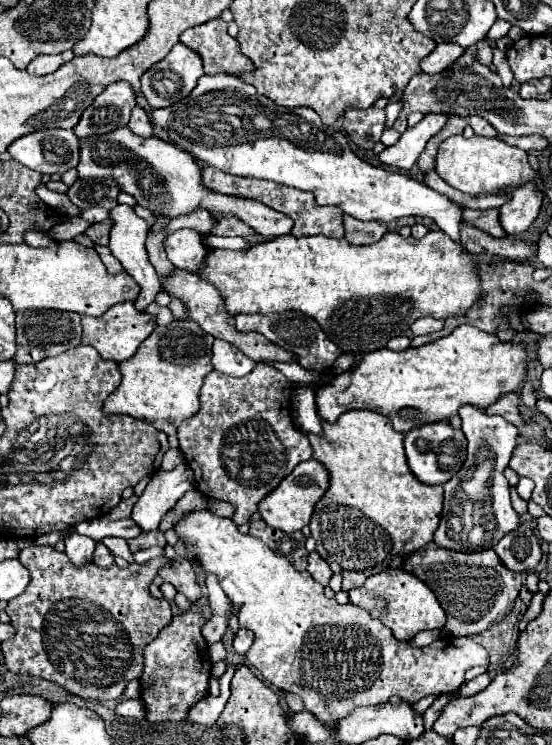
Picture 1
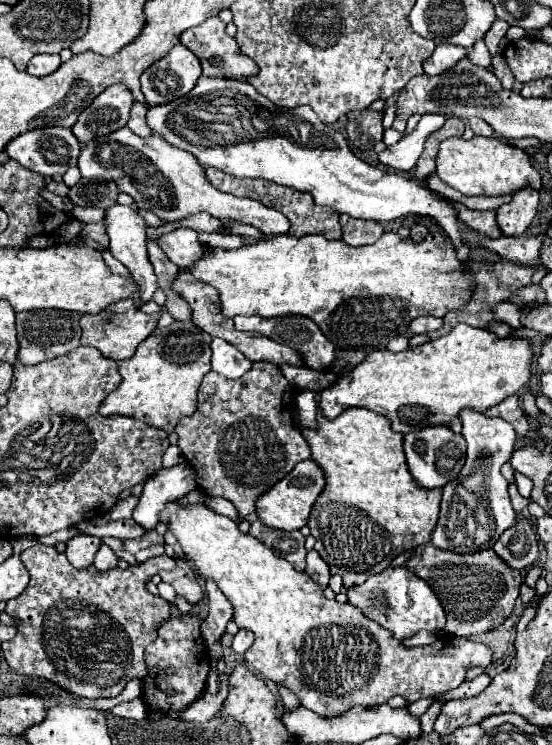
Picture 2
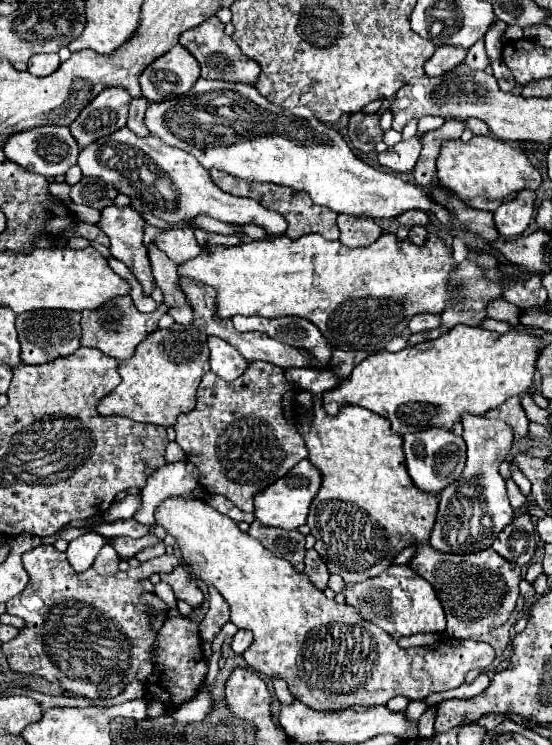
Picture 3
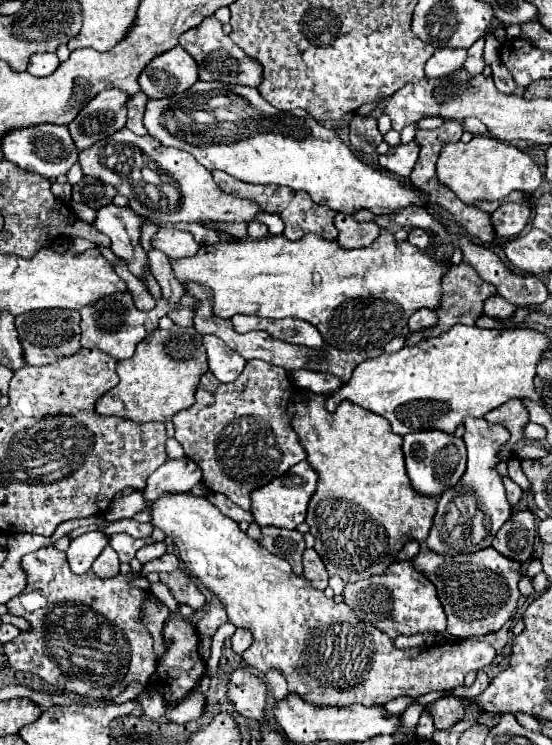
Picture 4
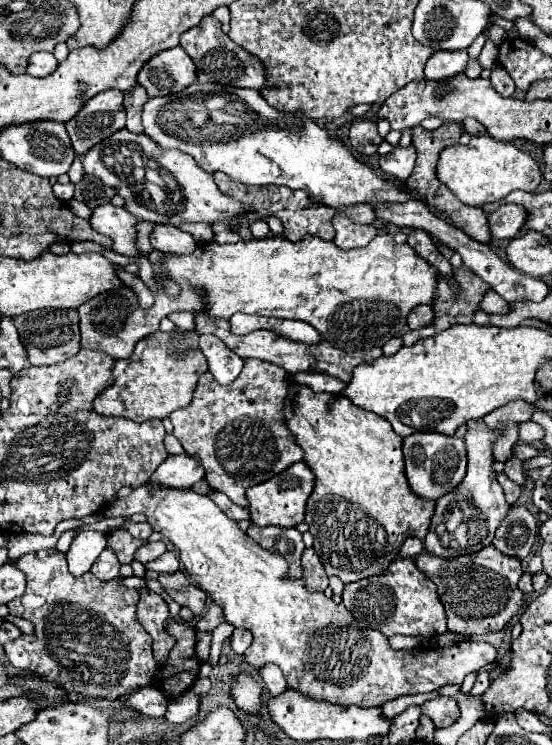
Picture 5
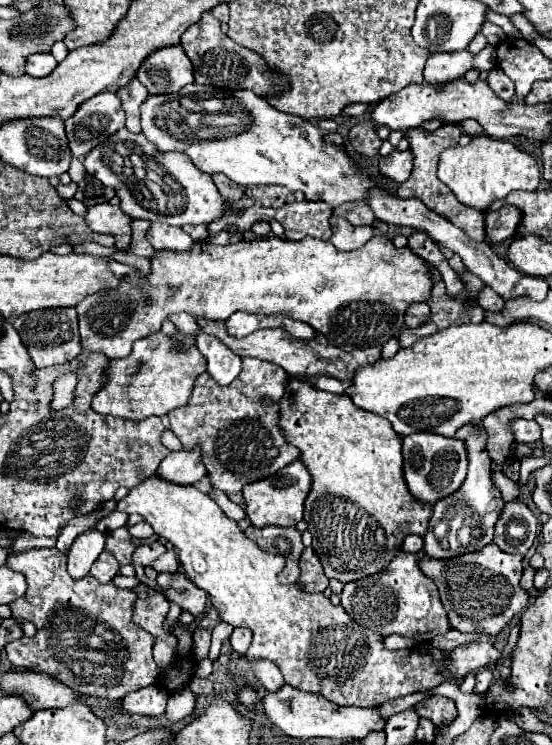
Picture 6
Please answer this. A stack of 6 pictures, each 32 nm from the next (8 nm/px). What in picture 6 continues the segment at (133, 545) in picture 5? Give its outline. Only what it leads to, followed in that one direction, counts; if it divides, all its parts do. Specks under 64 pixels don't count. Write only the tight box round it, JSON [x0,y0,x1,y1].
[106,526,136,564]

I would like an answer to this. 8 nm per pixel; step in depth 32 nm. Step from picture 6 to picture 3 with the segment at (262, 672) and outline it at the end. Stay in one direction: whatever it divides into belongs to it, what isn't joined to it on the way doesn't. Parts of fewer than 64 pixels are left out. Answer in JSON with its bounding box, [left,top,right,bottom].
[272,678,296,704]

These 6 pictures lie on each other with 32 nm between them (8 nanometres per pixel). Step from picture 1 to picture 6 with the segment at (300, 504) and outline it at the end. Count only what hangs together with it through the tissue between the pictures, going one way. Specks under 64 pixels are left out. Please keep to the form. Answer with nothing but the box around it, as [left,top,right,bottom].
[244,460,312,528]

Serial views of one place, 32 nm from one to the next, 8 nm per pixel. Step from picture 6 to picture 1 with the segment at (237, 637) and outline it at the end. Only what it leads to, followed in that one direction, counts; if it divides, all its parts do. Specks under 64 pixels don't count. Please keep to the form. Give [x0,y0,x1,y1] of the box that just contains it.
[234,628,254,654]

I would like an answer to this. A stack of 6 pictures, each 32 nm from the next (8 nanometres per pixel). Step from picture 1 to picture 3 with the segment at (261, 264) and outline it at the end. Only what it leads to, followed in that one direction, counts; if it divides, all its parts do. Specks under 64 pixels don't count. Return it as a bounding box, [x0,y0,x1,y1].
[178,232,458,350]

